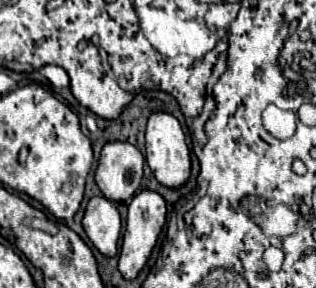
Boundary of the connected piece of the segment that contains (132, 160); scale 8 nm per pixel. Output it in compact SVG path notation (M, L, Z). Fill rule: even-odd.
M106 142L96 168L96 184L108 200L124 202L134 196L142 182L144 156L128 142Z

